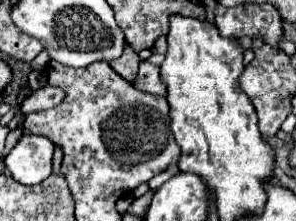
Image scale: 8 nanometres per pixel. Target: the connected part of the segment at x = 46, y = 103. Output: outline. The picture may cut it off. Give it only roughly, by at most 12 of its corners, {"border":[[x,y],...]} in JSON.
{"border":[[43,86],[21,104],[23,114],[57,106],[61,88]]}

